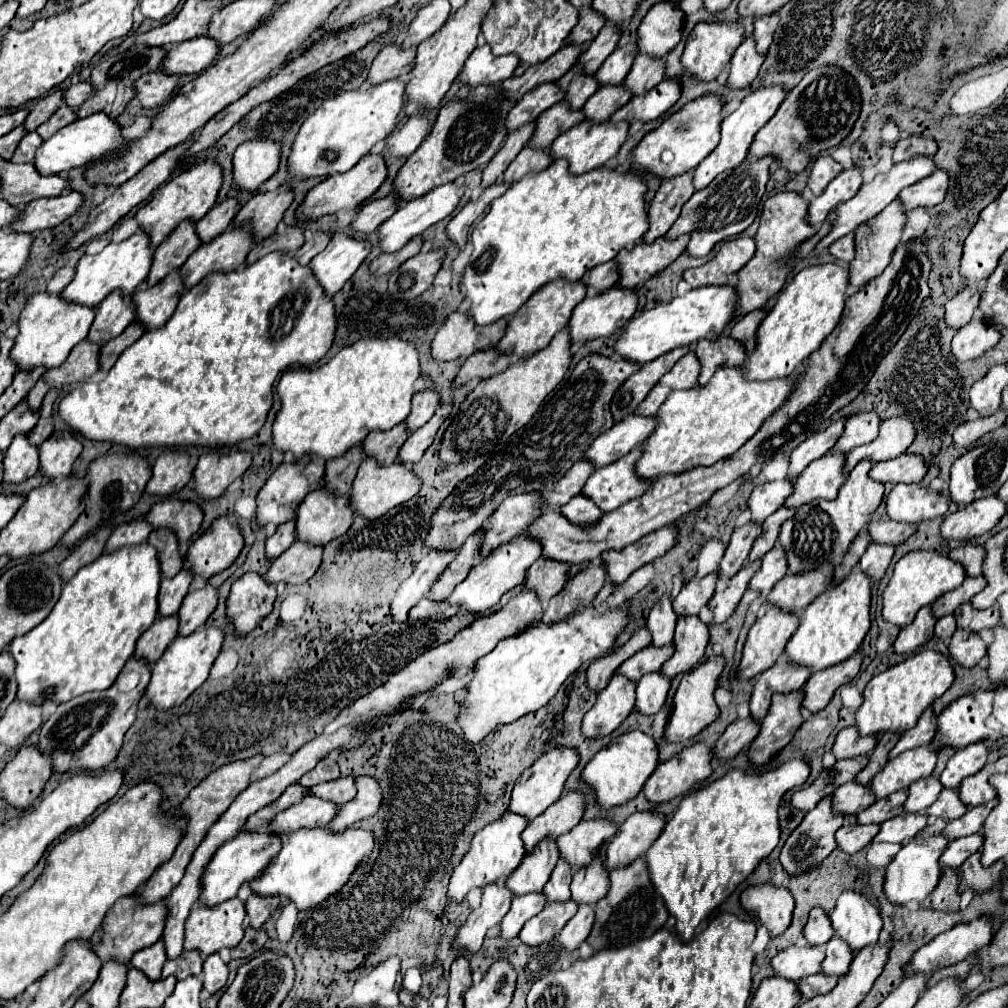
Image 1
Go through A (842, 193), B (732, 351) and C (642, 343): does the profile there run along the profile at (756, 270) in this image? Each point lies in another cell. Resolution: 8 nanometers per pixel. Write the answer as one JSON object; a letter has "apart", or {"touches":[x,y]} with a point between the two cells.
{"A":{"touches":[807,220]},"B":"apart","C":{"touches":[735,300]}}

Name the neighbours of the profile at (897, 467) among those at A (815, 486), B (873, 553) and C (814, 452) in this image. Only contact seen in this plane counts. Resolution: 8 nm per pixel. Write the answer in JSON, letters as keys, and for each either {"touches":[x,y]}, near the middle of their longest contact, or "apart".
{"A":"apart","B":"apart","C":"apart"}

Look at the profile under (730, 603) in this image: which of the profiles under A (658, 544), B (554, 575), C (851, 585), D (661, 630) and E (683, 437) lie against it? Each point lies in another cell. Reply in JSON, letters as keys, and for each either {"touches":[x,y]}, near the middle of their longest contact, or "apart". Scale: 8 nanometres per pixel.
{"A":"apart","B":"apart","C":"apart","D":"apart","E":"apart"}

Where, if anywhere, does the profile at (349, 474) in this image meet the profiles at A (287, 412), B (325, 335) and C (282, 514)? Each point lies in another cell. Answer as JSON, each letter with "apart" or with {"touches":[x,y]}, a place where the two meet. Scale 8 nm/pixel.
{"A":{"touches":[346,453]},"B":"apart","C":{"touches":[324,475]}}

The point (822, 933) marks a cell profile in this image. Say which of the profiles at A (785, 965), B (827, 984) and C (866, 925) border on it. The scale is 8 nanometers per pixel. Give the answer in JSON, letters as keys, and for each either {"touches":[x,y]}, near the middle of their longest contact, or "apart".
{"A":{"touches":[816,945]},"B":"apart","C":{"touches":[831,924]}}

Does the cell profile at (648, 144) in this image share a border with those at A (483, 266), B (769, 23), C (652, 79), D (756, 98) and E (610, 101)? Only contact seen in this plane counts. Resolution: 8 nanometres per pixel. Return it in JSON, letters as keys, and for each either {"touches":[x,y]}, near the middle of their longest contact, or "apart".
{"A":{"touches":[637,170]},"B":"apart","C":"apart","D":{"touches":[716,145]},"E":"apart"}

